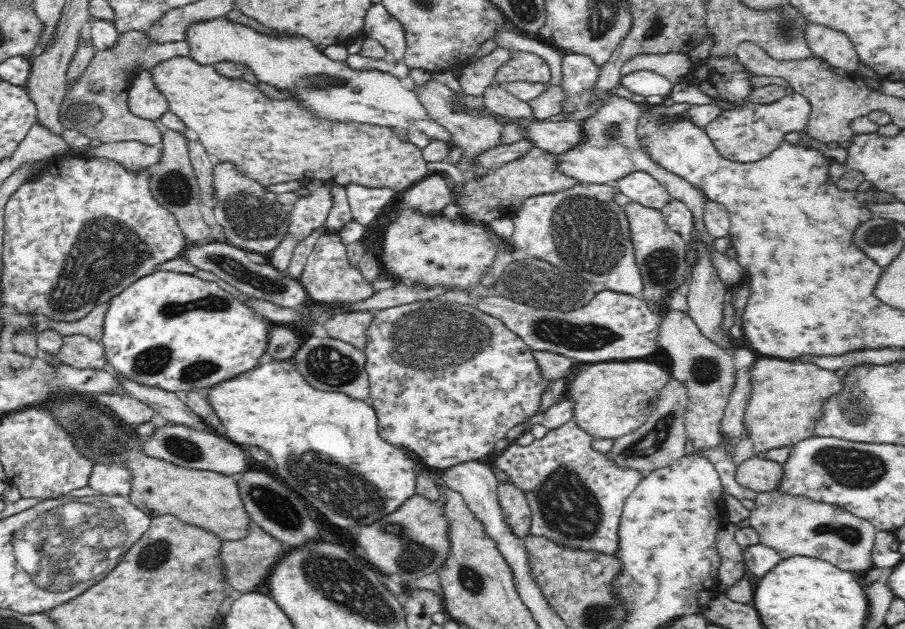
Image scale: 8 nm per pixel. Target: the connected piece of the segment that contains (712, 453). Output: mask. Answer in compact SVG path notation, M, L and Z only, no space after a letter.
M719 447L707 449L704 453L705 456L714 463L717 473L721 478L725 494L730 494L730 496L734 496L734 498L738 498L738 500L755 500L758 493L754 490L743 487L741 484L738 484L738 481L736 481L735 474L737 466L734 463L732 456L724 452L724 448Z

